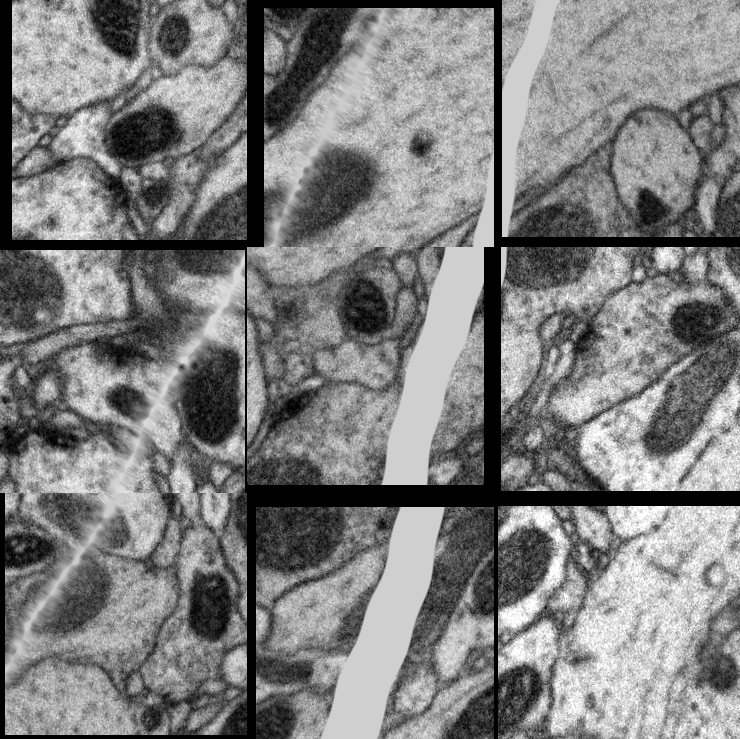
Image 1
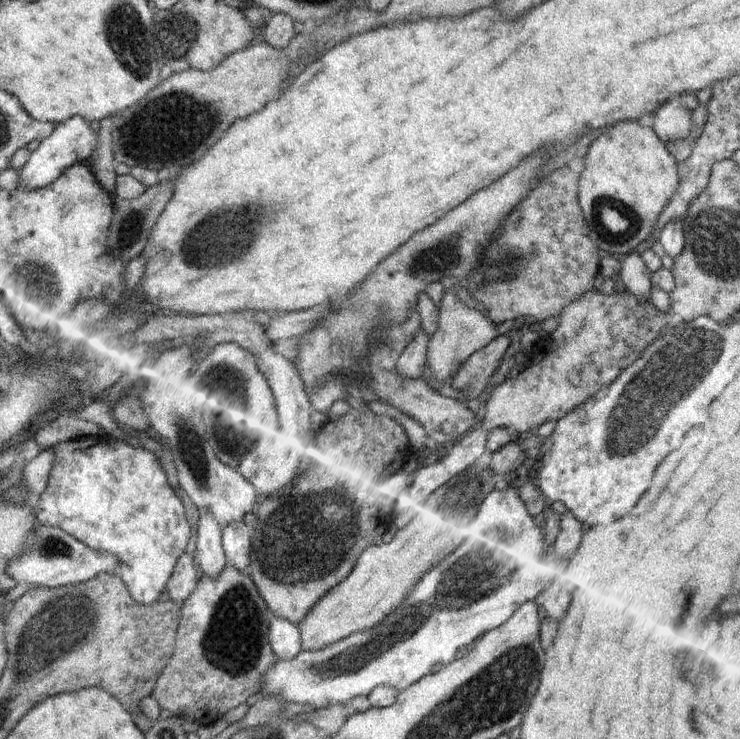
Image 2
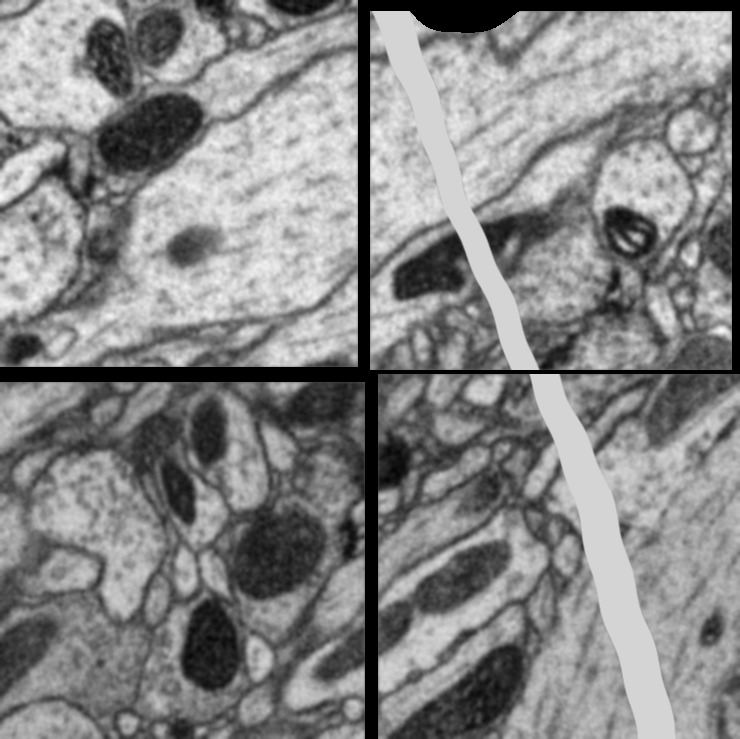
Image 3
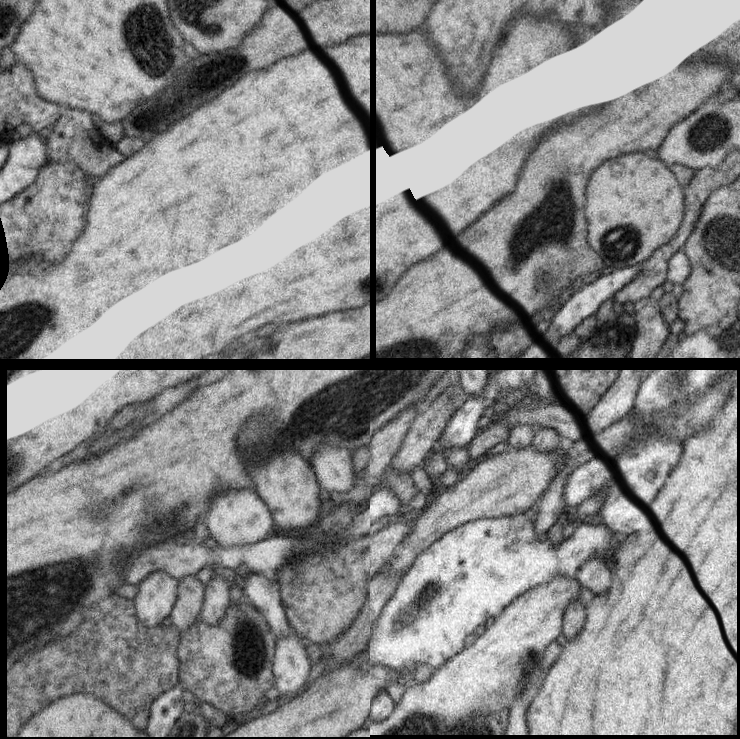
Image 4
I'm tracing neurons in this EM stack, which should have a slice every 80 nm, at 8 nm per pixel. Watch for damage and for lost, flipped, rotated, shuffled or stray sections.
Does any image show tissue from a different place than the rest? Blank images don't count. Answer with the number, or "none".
none

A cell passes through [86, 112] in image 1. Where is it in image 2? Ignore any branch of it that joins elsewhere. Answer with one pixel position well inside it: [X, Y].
[74, 142]

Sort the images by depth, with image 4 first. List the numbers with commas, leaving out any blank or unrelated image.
4, 3, 2, 1

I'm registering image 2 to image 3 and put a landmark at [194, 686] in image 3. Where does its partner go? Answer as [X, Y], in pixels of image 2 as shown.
[220, 674]

